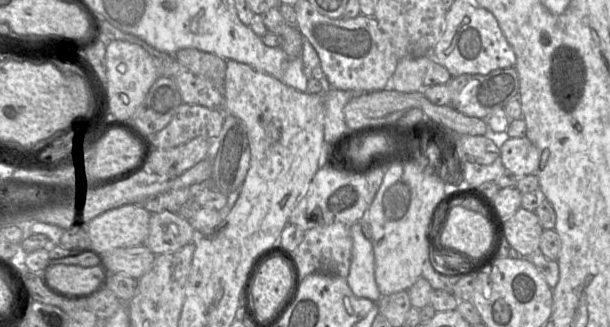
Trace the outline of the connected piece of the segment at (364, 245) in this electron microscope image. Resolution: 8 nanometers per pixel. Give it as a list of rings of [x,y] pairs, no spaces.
[[[359,222],[350,227],[353,242],[347,283],[356,297],[378,302],[382,297],[374,276],[375,260],[371,241],[362,233]]]

